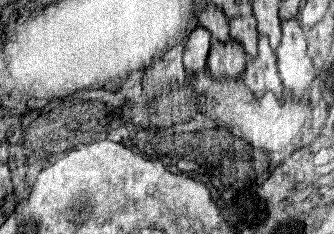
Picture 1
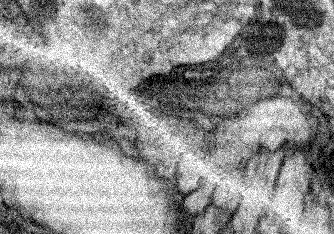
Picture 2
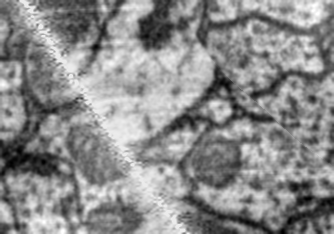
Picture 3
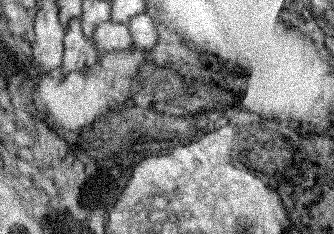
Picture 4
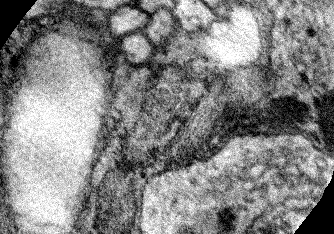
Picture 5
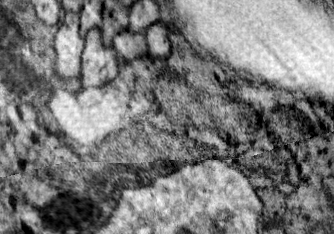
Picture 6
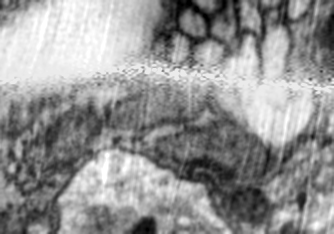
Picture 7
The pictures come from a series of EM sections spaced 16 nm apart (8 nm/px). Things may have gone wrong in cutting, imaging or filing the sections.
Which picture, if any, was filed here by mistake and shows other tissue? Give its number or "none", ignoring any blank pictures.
3

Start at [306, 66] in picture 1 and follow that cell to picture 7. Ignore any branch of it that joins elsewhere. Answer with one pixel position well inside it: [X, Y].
[276, 45]

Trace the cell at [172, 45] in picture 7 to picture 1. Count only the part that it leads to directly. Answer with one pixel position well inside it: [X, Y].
[195, 59]

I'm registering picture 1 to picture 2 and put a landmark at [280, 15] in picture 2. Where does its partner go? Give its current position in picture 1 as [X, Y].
[261, 233]

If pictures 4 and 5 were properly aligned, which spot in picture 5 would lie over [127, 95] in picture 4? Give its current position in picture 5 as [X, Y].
[204, 74]

